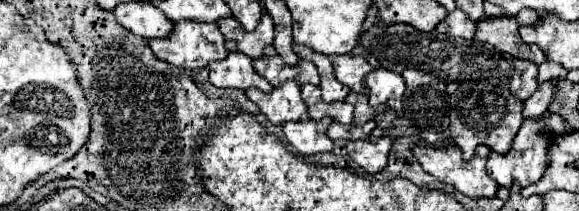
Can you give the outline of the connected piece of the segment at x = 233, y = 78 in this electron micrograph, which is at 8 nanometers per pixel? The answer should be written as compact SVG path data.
M231 51L223 61L211 61L207 69L209 69L209 81L215 87L235 87L235 89L257 87L265 93L273 89L265 77L255 73L251 57L239 51Z

